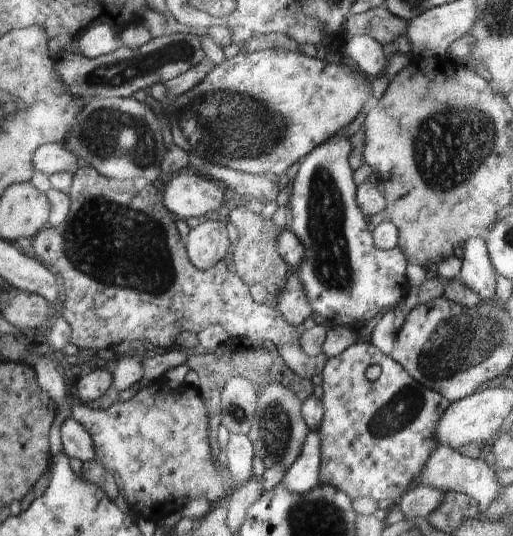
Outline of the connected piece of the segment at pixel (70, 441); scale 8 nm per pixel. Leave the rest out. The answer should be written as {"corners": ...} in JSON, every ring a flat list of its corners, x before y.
{"corners":[[72,416,66,417,60,428,63,453,87,462,95,457,95,447,90,434]]}

